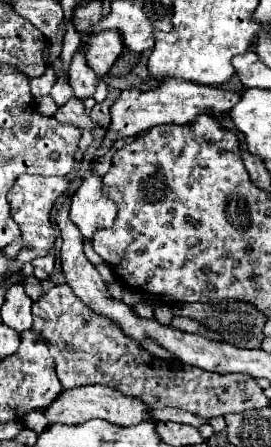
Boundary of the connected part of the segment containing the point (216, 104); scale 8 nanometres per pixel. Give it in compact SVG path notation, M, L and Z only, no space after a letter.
M166 80L158 88L152 88L148 92L124 90L110 108L112 122L108 126L108 134L106 134L106 138L102 142L102 148L96 152L96 158L104 156L108 152L108 148L110 148L110 144L116 138L136 136L136 134L142 134L142 132L150 130L152 126L158 126L158 124L178 124L178 126L190 124L200 114L220 116L220 114L228 112L238 100L240 100L238 92L228 92L228 90L222 90L222 88L200 86L200 84L182 82L182 80Z

